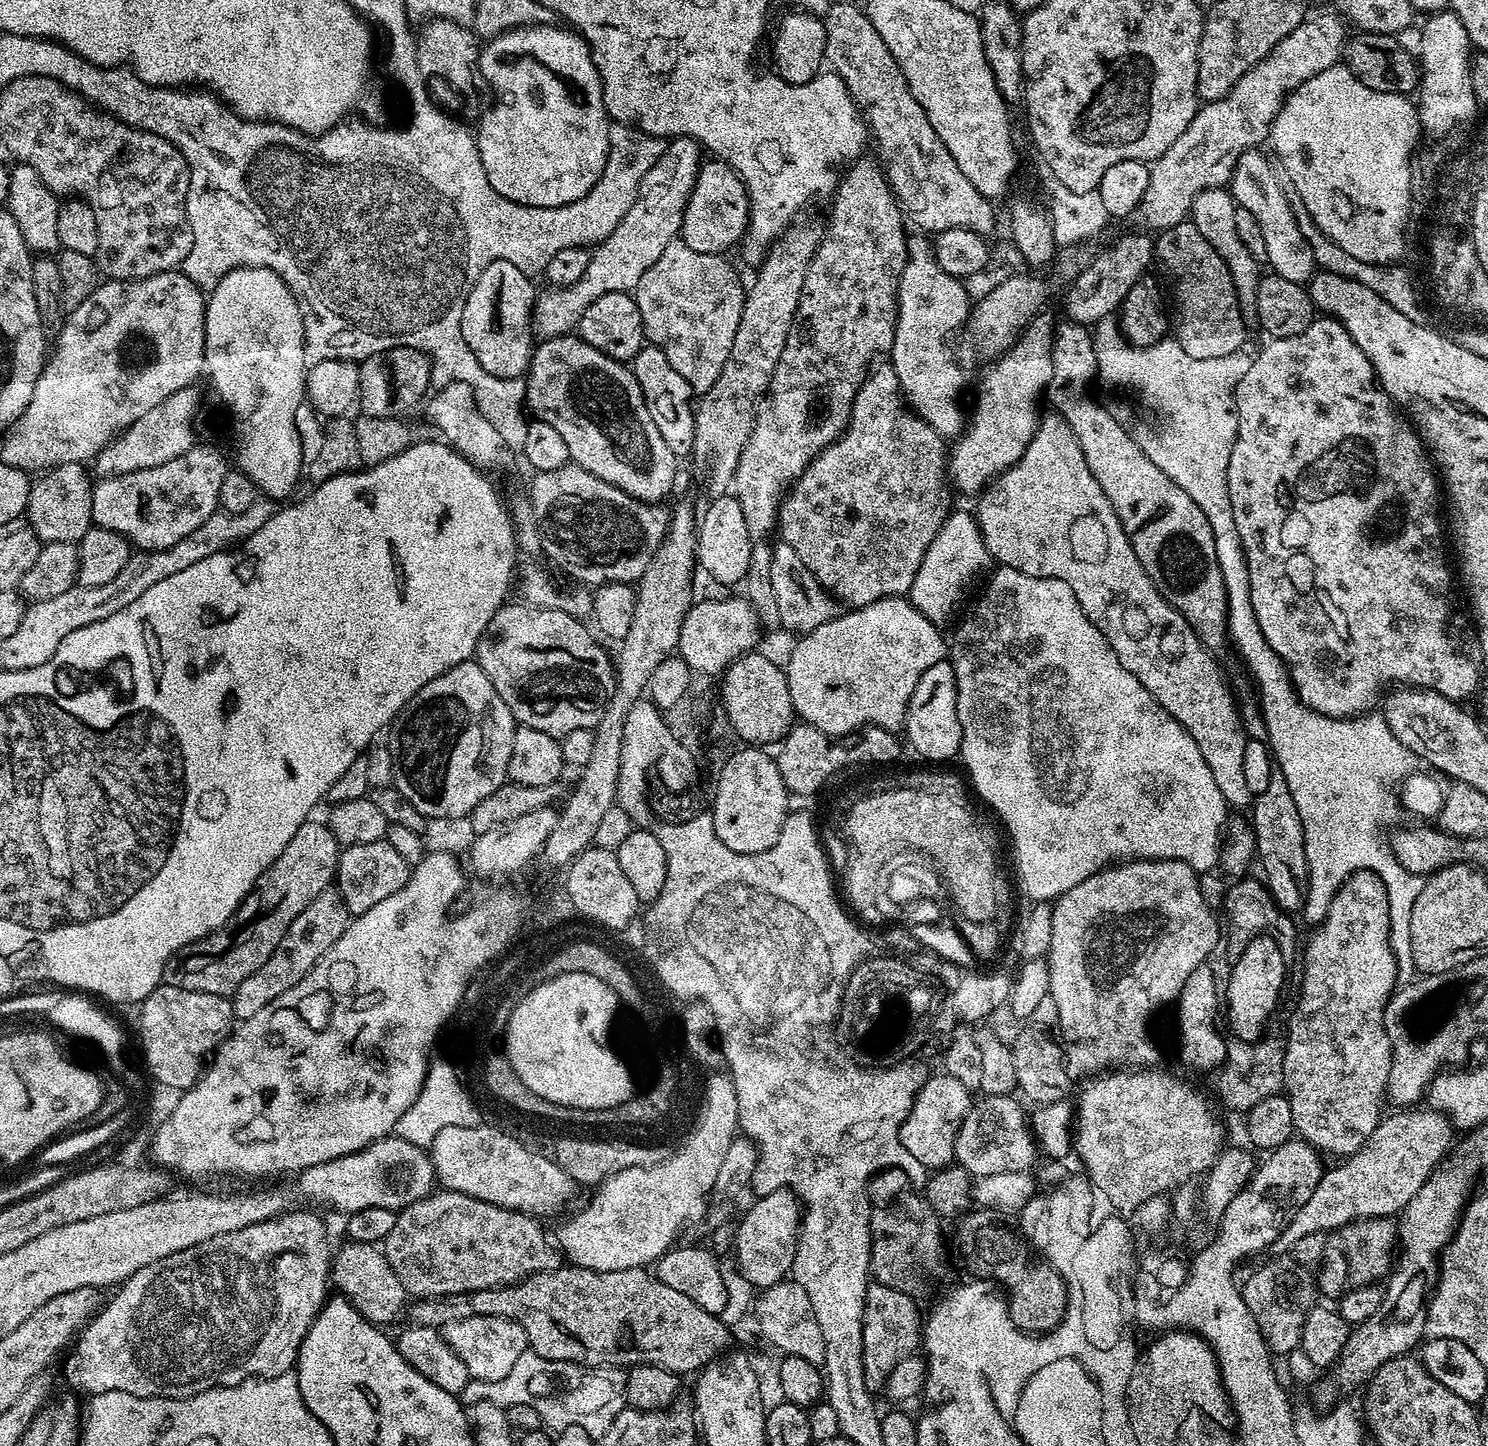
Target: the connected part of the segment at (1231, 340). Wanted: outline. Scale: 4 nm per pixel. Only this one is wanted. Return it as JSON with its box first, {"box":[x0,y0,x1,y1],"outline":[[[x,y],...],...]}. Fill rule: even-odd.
{"box":[1154,222,1245,358],"outline":[[[1191,222],[1159,233],[1154,240],[1154,256],[1172,279],[1176,295],[1174,339],[1190,358],[1222,358],[1241,351],[1244,345],[1245,309],[1240,307],[1227,264],[1206,242]]]}

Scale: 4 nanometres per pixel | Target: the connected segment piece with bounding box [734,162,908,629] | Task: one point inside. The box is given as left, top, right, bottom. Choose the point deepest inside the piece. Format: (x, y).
(846, 316)

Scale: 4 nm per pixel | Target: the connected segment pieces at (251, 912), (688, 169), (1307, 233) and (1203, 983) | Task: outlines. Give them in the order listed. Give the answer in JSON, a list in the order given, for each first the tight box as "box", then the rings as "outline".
[{"box":[163,818,342,997],"outline":[[[309,818],[286,842],[282,854],[260,875],[236,913],[220,928],[179,948],[164,967],[163,983],[182,990],[231,997],[232,993],[274,954],[278,942],[290,930],[294,918],[318,898],[336,879],[336,864],[342,848],[327,823]]]},{"box":[531,136,702,340],"outline":[[[678,136],[667,141],[662,155],[642,178],[636,191],[636,201],[626,210],[622,222],[607,238],[591,249],[586,266],[586,274],[574,282],[574,286],[559,290],[548,290],[535,301],[532,309],[531,329],[540,340],[555,336],[567,336],[579,329],[582,314],[602,294],[631,293],[638,286],[642,274],[658,262],[658,257],[670,242],[677,239],[684,221],[684,211],[694,182],[700,173],[702,149],[688,136]]]},{"box":[1287,187,1420,318],"outline":[[[1289,187],[1287,189],[1287,194],[1290,206],[1296,215],[1298,230],[1302,230],[1302,238],[1306,238],[1306,242],[1314,254],[1317,269],[1333,272],[1339,276],[1345,276],[1356,283],[1361,283],[1362,286],[1374,290],[1374,294],[1378,294],[1386,302],[1390,302],[1390,306],[1394,306],[1394,310],[1398,310],[1402,314],[1406,314],[1413,318],[1419,317],[1420,308],[1416,305],[1416,288],[1412,285],[1412,280],[1408,277],[1408,272],[1404,269],[1404,266],[1367,264],[1358,258],[1350,258],[1350,254],[1346,254],[1346,250],[1342,250],[1334,241],[1330,238],[1326,238],[1326,234],[1322,234],[1322,230],[1318,230],[1314,218],[1310,218],[1310,214],[1306,210],[1306,206],[1302,202],[1298,190]]]},{"box":[1174,963,1228,1072],"outline":[[[1207,963],[1198,966],[1190,978],[1182,986],[1180,995],[1174,1001],[1176,1008],[1176,1032],[1180,1035],[1180,1060],[1188,1068],[1193,1068],[1196,1072],[1208,1072],[1219,1069],[1227,1056],[1228,1040],[1220,1037],[1220,1032],[1216,1029],[1216,1020],[1212,1015],[1216,1012],[1216,1007],[1221,1007],[1222,992],[1216,989],[1216,976],[1208,969]]]}]

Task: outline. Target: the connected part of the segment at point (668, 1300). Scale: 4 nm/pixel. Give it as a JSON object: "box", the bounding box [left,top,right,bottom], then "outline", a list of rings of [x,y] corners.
{"box":[406,1266,733,1374],"outline":[[[561,1266],[551,1272],[536,1272],[514,1284],[501,1284],[499,1288],[429,1296],[417,1299],[413,1304],[416,1305],[407,1309],[406,1316],[418,1326],[443,1329],[445,1324],[471,1316],[497,1316],[518,1322],[518,1326],[526,1330],[531,1351],[542,1358],[582,1364],[586,1368],[653,1364],[672,1373],[692,1374],[717,1357],[717,1354],[727,1353],[733,1347],[733,1329],[729,1325],[722,1323],[719,1316],[702,1310],[702,1306],[686,1298],[686,1294],[666,1286],[666,1282],[658,1279],[647,1267],[595,1272],[589,1268]]]}

